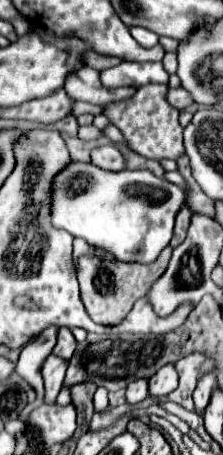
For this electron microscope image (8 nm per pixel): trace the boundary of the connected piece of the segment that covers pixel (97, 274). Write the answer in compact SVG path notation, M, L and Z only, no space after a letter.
M165 247L157 261L149 265L141 263L123 263L123 261L113 261L113 257L105 253L97 255L85 255L79 257L77 261L77 279L81 285L81 301L89 313L89 317L95 323L101 325L117 325L125 319L125 315L131 311L133 303L143 297L151 285L165 273L169 259L171 259L171 247Z

